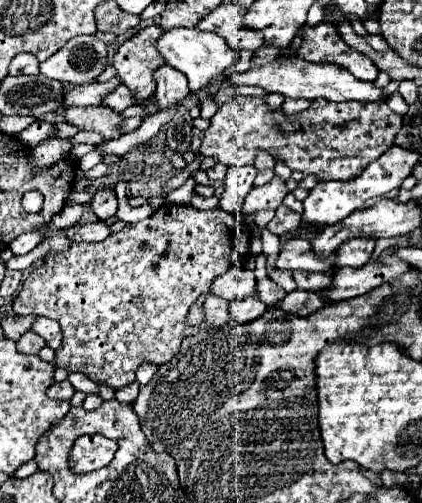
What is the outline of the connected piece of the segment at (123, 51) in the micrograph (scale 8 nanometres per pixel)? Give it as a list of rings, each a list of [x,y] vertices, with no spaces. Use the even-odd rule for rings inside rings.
[[[144,27],[124,45],[120,45],[114,55],[114,67],[118,71],[118,77],[132,91],[138,103],[154,95],[154,71],[166,65],[156,49],[156,39],[160,33],[162,27]]]

